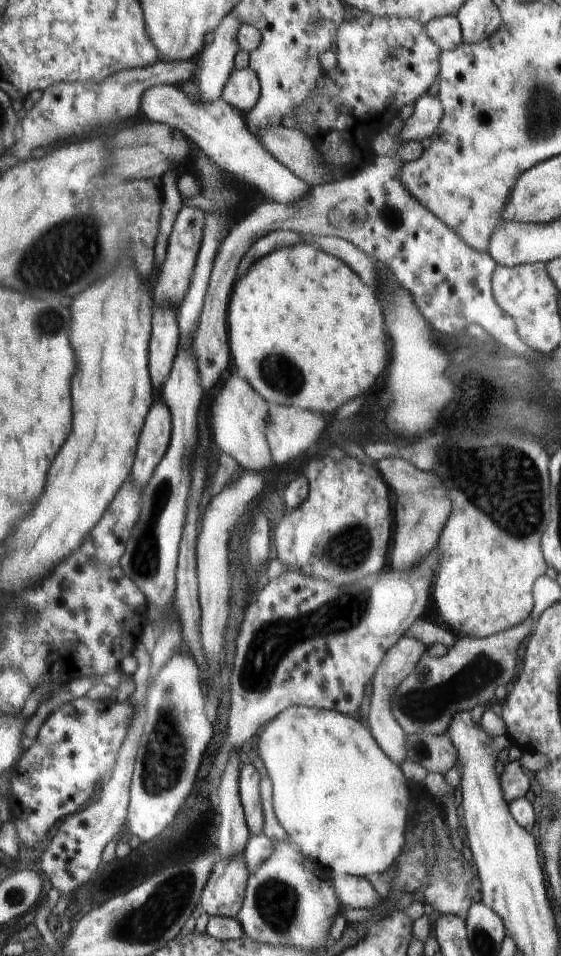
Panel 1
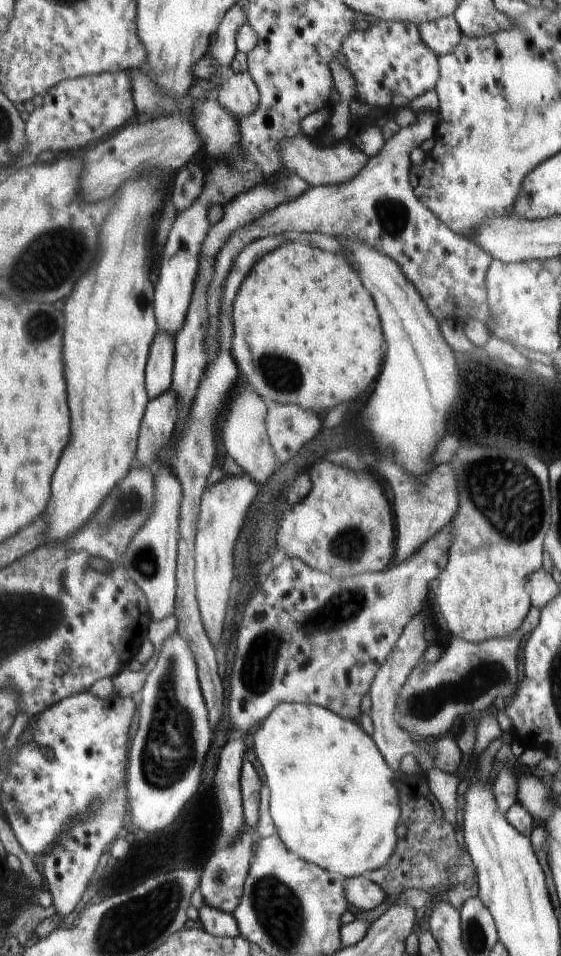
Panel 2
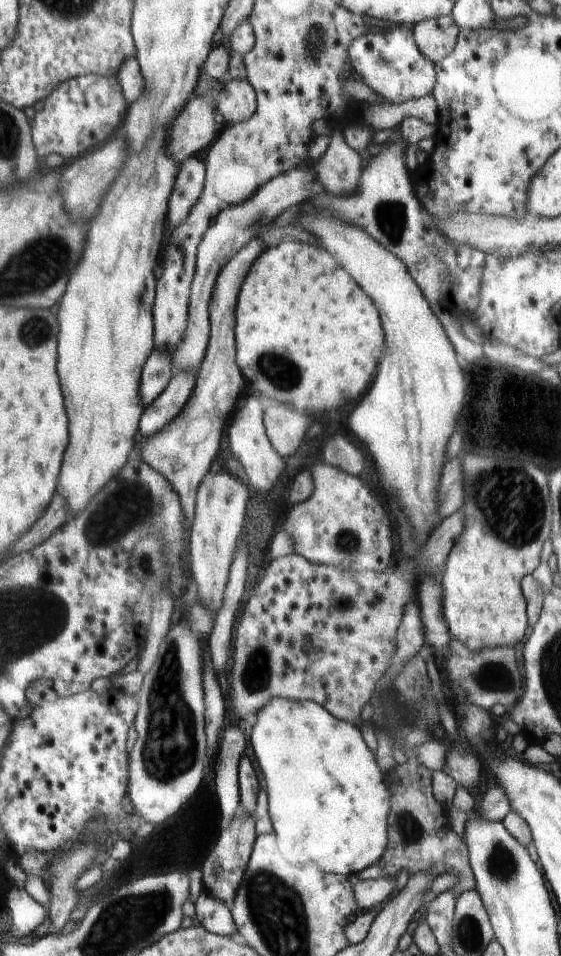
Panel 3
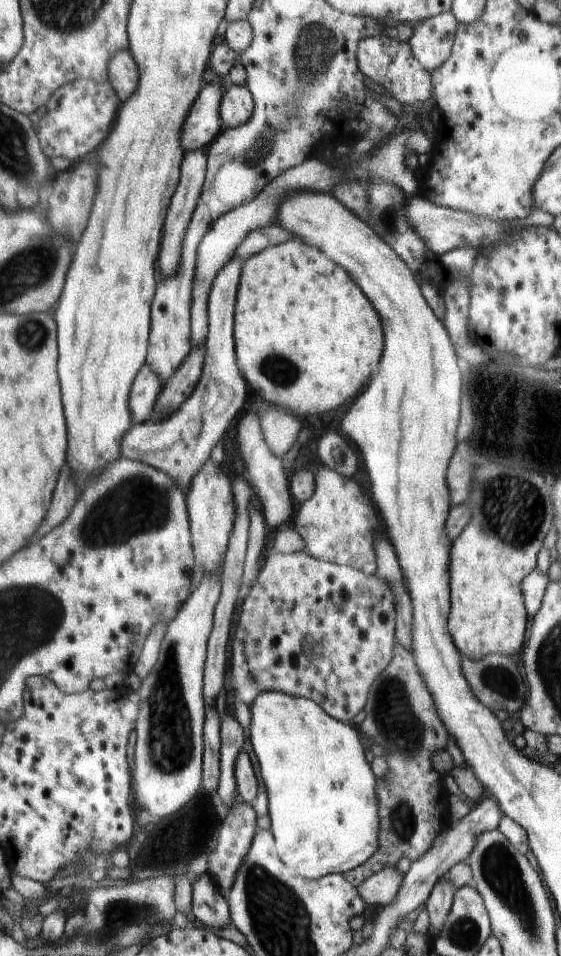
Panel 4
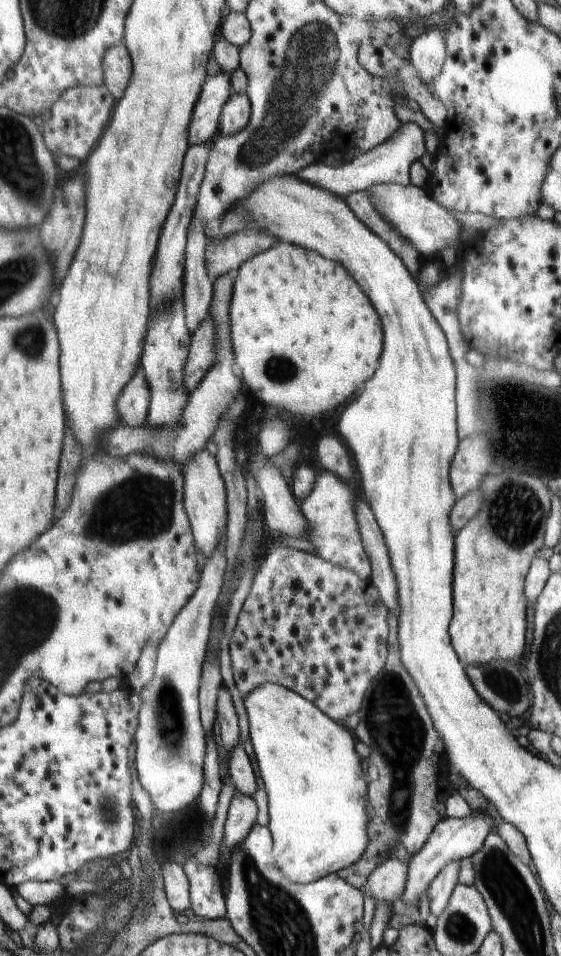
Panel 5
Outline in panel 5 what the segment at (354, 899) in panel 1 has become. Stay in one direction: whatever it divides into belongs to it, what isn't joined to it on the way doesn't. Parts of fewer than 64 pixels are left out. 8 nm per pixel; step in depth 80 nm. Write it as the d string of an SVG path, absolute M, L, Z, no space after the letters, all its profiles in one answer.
M394 855L389 856L370 874L365 888L376 901L393 904L398 897L403 896L408 869L408 862L403 862Z

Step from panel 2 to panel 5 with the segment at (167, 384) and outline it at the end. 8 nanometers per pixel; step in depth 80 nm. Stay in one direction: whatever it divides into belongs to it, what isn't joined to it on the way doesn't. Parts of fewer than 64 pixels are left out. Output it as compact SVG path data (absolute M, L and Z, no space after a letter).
M140 369L136 370L130 382L120 394L116 404L116 408L120 404L120 412L118 414L120 418L124 418L122 424L126 424L130 428L142 427L146 424L150 395L143 371Z

